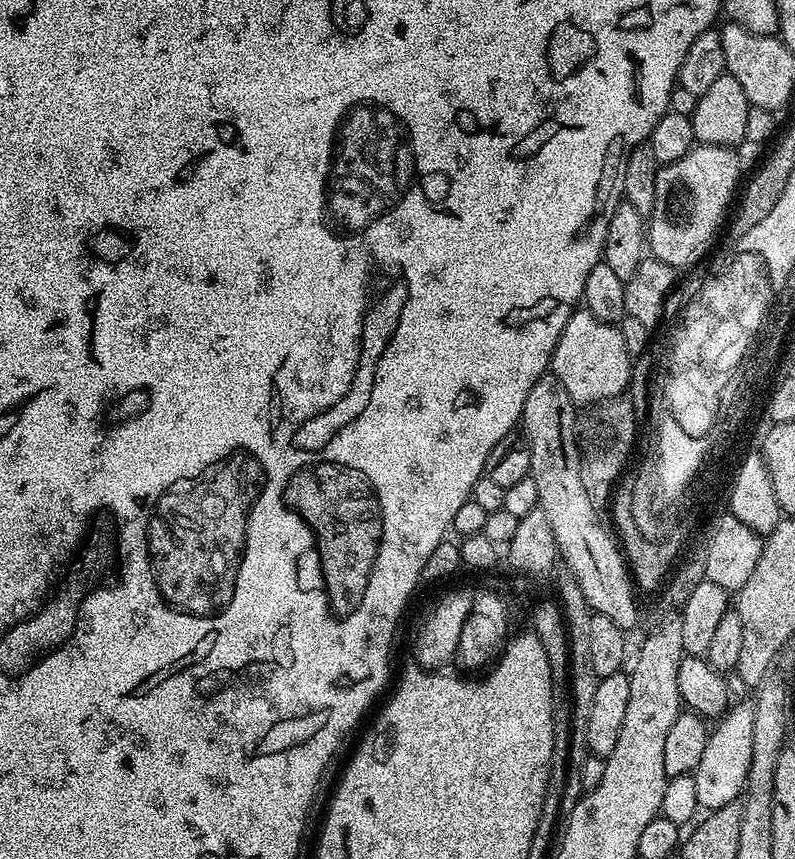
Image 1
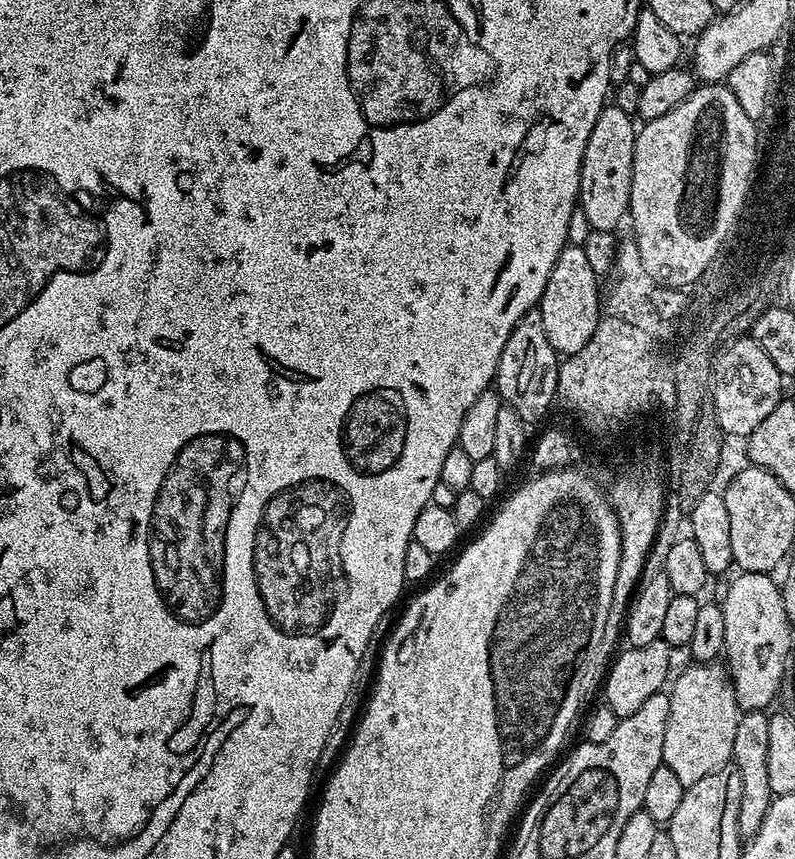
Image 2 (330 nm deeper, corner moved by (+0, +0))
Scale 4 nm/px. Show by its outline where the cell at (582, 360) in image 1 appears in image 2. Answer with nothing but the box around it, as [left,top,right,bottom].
[538,246,602,357]

